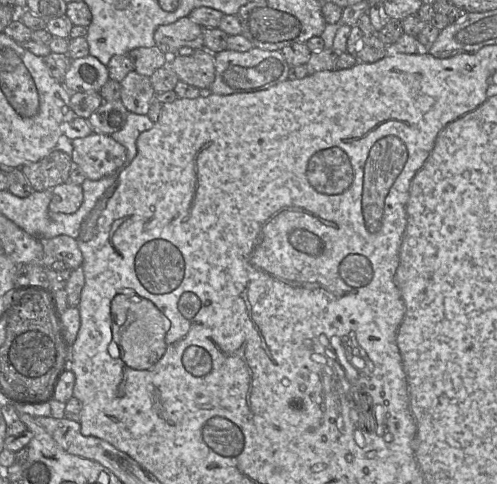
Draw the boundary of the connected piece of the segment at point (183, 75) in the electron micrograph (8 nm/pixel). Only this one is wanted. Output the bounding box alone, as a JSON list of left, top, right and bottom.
[167,49,215,92]

